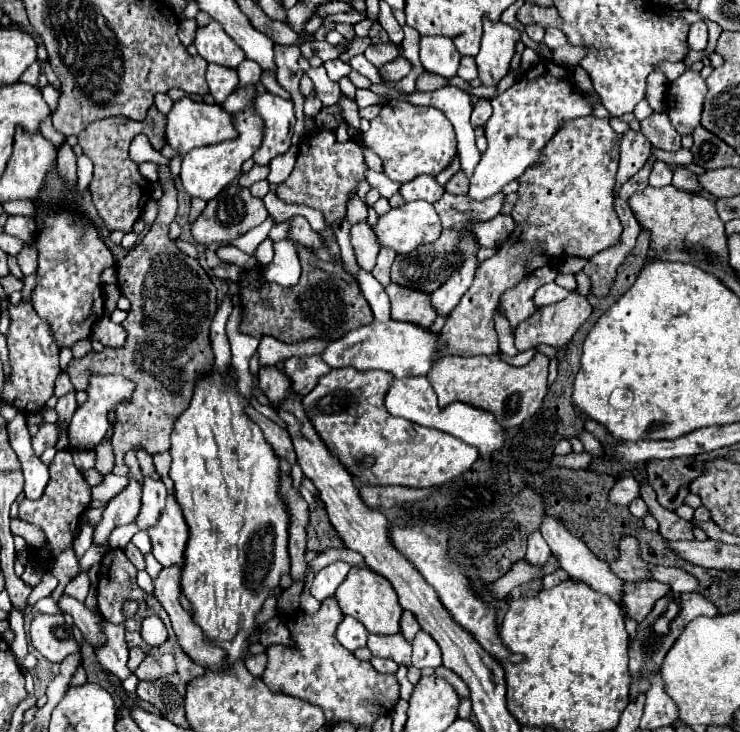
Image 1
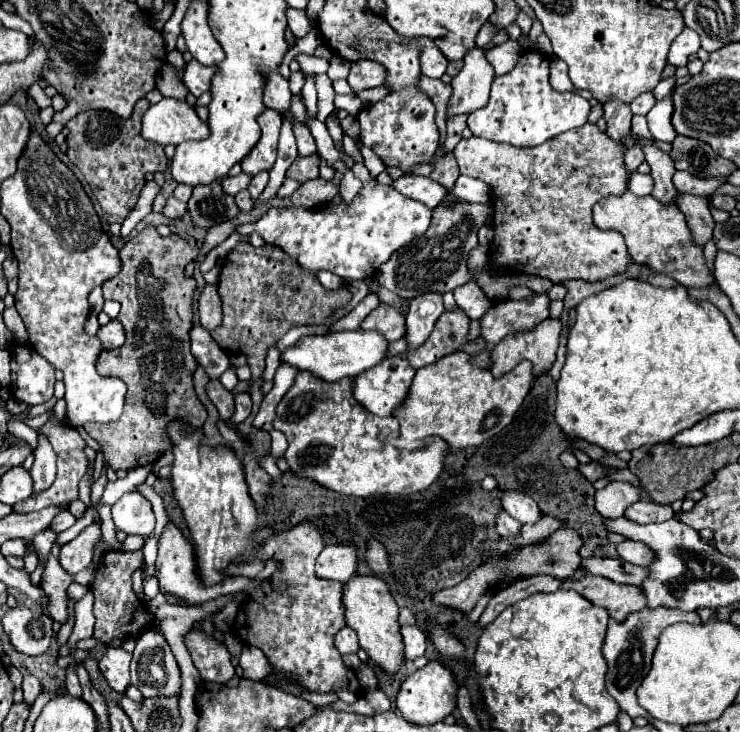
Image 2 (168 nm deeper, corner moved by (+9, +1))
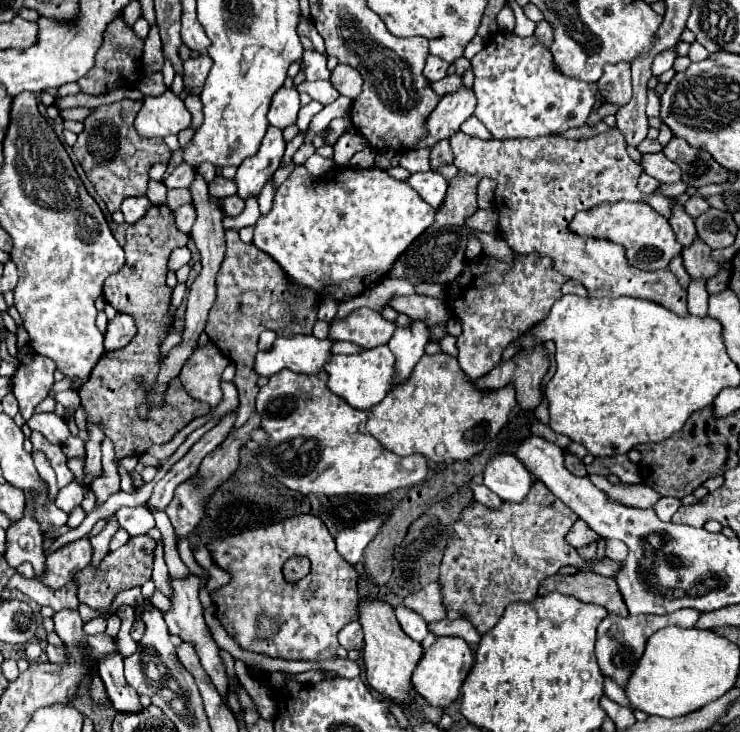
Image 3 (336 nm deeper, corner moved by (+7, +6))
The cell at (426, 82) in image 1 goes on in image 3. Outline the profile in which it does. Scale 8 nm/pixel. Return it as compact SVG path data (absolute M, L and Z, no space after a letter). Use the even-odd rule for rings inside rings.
M456 74L447 75L442 80L438 80L438 82L432 82L430 86L432 86L432 90L438 94L438 96L444 96L444 94L450 94L450 92L454 92L454 90L458 90L462 85L462 77Z

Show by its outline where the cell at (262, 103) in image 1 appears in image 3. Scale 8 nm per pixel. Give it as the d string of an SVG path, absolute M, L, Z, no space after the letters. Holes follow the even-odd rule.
M268 126L260 150L242 162L238 166L238 174L234 176L240 198L246 200L248 196L260 194L264 182L280 168L284 150L286 142L282 138L282 132L276 130L276 126Z

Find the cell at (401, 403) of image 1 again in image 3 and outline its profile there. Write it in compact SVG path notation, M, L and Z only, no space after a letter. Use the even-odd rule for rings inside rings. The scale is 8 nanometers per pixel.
M376 346L376 348L364 350L362 354L354 354L354 356L338 354L324 366L324 370L330 374L328 388L334 394L344 398L350 406L358 410L370 410L372 406L380 404L384 396L392 390L394 376L396 376L396 362L388 346Z

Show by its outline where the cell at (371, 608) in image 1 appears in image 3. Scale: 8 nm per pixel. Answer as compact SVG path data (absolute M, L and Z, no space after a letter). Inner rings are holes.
M360 598L358 602L358 622L364 630L364 666L366 666L366 678L368 684L382 692L386 698L392 698L394 702L408 702L408 690L412 688L410 676L422 658L422 646L418 642L412 642L396 622L394 608L388 602L376 600L376 598Z

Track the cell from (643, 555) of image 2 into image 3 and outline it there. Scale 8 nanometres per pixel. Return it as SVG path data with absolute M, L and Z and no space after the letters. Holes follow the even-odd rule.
M608 540L608 542L606 542L606 556L612 558L612 560L624 562L624 558L628 556L628 548L626 548L624 542L620 542L620 540Z

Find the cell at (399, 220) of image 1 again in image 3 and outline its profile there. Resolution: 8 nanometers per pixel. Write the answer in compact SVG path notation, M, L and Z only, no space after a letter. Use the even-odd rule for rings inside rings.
M302 166L276 190L272 210L256 222L254 246L270 254L298 286L308 286L318 294L330 294L338 302L362 294L372 282L386 276L392 262L434 222L436 210L424 202L414 188L388 176L380 168L334 168L324 176L310 176Z

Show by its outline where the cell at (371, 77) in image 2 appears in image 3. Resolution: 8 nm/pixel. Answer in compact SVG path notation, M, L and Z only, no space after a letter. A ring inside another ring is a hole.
M338 64L334 70L332 70L332 86L342 94L342 96L348 96L348 98L356 98L362 90L362 84L364 80L360 78L360 72L358 70L352 70L352 66L344 66L344 64Z

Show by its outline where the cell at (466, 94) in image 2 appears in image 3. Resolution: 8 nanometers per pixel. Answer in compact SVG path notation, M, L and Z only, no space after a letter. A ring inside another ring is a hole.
M460 86L460 90L442 96L436 110L428 116L428 138L418 144L418 148L428 148L440 142L442 138L450 138L460 130L460 124L468 120L476 110L476 96L472 88Z

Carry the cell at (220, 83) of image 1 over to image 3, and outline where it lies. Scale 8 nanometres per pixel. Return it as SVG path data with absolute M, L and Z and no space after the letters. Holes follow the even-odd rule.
M208 54L186 60L184 62L184 86L192 90L200 90L208 78L210 68L212 68L212 58Z

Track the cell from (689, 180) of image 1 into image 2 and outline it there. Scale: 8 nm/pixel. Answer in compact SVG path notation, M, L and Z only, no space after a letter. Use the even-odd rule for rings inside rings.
M680 193L678 209L686 215L686 223L690 227L692 241L698 247L704 247L712 239L712 229L714 229L714 219L708 209L708 199Z

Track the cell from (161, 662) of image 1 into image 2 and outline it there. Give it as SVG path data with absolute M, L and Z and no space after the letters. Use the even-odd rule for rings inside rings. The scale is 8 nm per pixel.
M152 625L148 631L142 631L142 634L138 635L136 647L132 653L132 663L130 663L130 675L132 675L132 685L138 687L138 691L144 697L178 697L180 695L178 663L162 631L156 625Z

